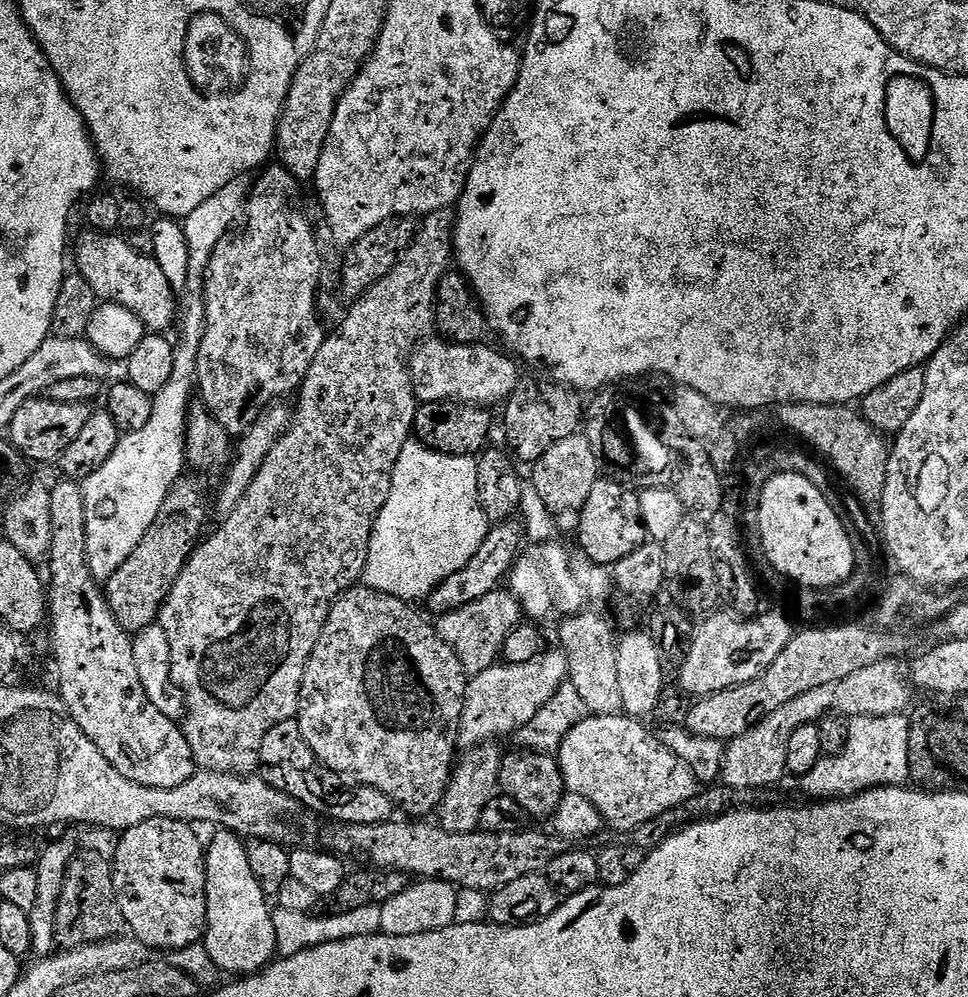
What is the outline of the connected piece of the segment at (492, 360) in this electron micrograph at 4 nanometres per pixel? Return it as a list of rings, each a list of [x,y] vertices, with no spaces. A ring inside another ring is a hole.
[[[443,338],[435,339],[429,344],[421,343],[415,353],[416,361],[413,359],[410,364],[417,401],[426,404],[455,402],[477,406],[499,405],[507,401],[521,383],[522,377],[516,369],[517,361],[511,355],[503,351],[491,352],[484,348],[483,343],[454,344]]]

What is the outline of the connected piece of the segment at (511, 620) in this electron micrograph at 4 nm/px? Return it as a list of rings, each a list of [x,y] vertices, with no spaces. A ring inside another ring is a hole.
[[[495,590],[462,607],[439,615],[434,627],[442,640],[454,650],[464,672],[473,676],[497,663],[506,635],[516,628],[521,618],[522,609],[515,596],[506,590]]]

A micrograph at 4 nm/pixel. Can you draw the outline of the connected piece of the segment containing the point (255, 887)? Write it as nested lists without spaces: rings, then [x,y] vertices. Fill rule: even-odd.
[[[218,830],[207,841],[204,864],[216,865],[203,869],[208,925],[204,928],[202,948],[222,971],[233,972],[233,977],[254,976],[264,971],[277,955],[275,922],[264,901],[266,890],[248,865],[248,844],[234,832]]]

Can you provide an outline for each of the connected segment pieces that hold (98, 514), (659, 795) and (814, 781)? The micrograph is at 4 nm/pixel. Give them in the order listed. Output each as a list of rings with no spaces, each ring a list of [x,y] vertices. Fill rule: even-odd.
[[[196,298],[188,304],[180,341],[175,341],[174,374],[161,392],[156,393],[153,412],[146,426],[119,437],[116,449],[101,465],[83,477],[79,485],[85,520],[85,554],[89,570],[97,581],[106,582],[130,558],[134,546],[142,542],[146,530],[158,518],[166,494],[181,479],[179,460],[186,436],[188,395],[193,395],[196,382],[198,346],[204,333],[204,301]]]
[[[627,714],[585,715],[573,724],[558,753],[558,767],[563,787],[569,793],[580,795],[589,805],[592,803],[600,811],[601,818],[605,820],[603,823],[609,829],[628,831],[642,822],[649,821],[650,818],[658,818],[658,814],[666,810],[682,806],[698,791],[698,783],[685,765],[640,724],[643,723],[639,719]]]
[[[907,715],[853,716],[847,721],[848,737],[837,756],[825,755],[805,776],[799,777],[800,788],[816,802],[851,798],[871,788],[904,786],[909,783],[908,739],[910,720]]]

